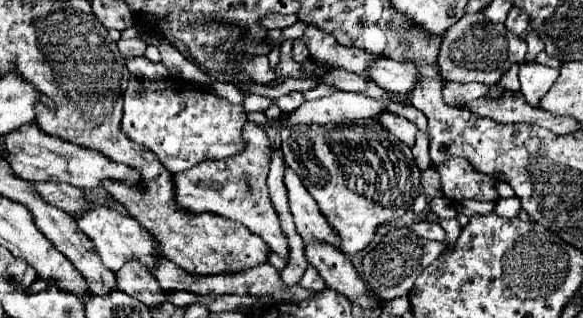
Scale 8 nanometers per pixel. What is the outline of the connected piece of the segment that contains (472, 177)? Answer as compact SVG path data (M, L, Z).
M449 158L437 166L441 176L441 192L451 202L463 202L467 198L497 202L499 194L495 184L499 178L495 174L477 172L465 158Z

